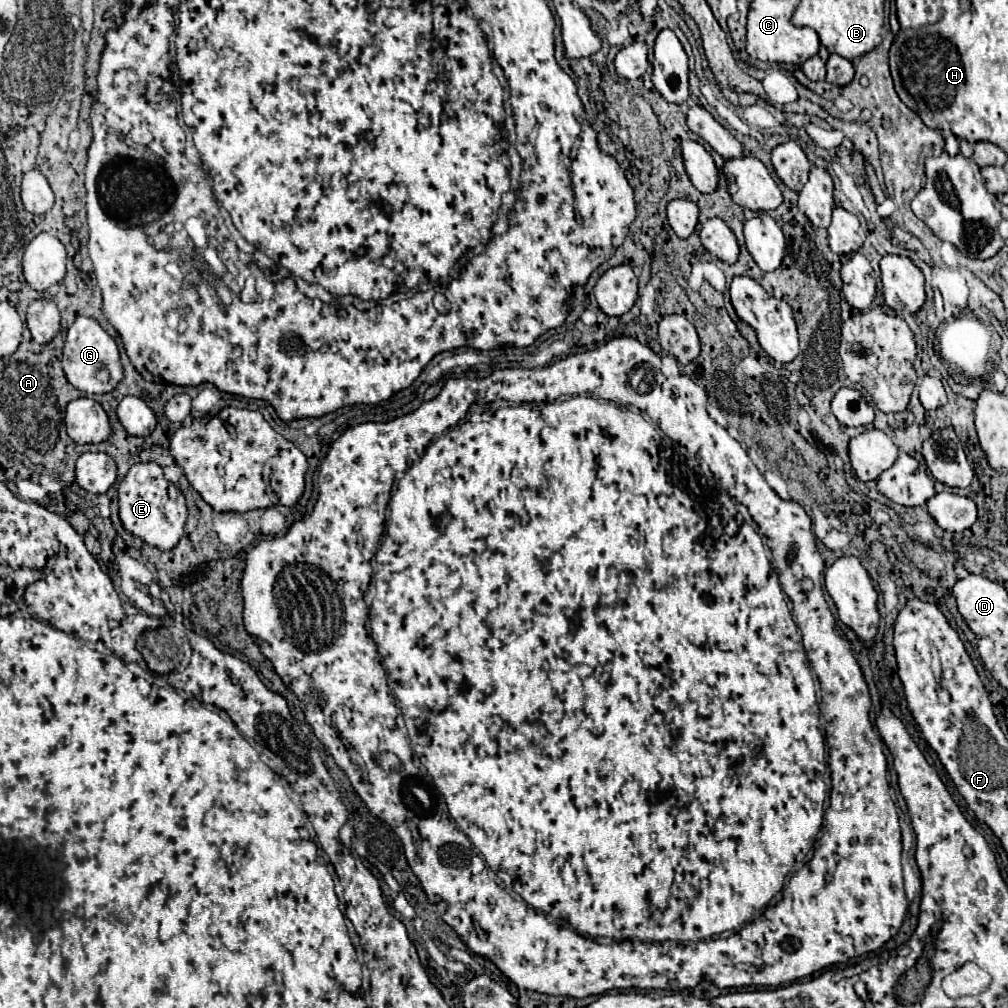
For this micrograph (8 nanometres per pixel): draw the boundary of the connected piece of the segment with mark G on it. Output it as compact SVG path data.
M76 316L68 328L68 336L62 348L62 366L68 382L84 394L112 392L122 380L122 364L114 338L108 336L94 318L88 316Z

